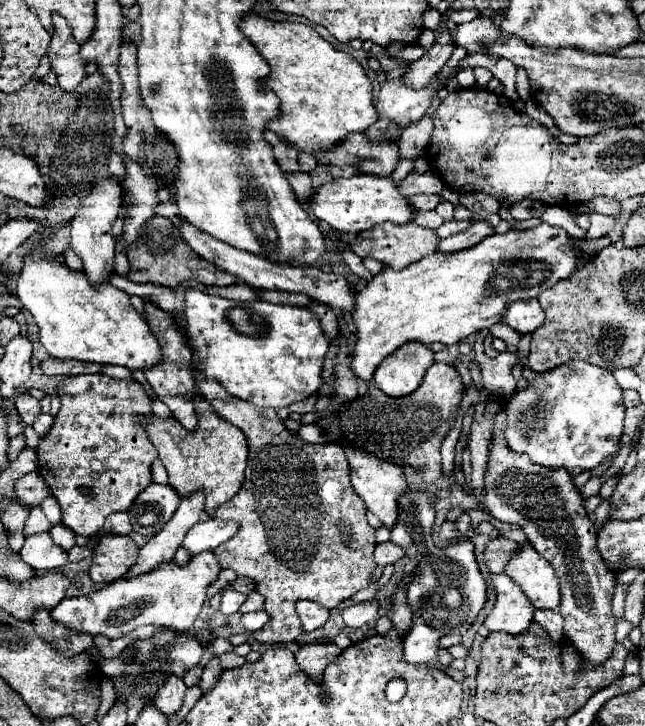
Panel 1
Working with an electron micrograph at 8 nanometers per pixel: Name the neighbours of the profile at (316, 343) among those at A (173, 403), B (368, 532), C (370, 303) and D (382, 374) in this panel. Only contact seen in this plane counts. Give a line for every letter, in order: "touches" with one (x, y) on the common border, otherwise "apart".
A: touches (192, 361)
B: touches (233, 394)
C: apart
D: apart

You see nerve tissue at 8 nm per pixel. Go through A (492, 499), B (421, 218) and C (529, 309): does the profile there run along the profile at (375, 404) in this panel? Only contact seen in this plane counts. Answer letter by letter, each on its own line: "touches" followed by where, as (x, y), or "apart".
A: apart
B: apart
C: apart

